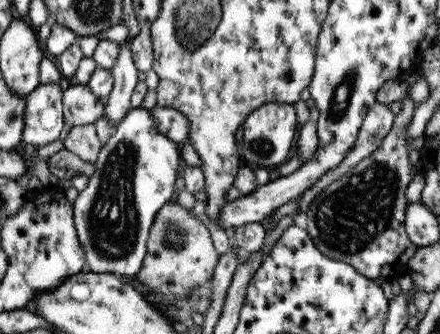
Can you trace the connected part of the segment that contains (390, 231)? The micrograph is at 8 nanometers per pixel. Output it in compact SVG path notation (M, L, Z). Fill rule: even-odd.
M405 95L401 109L393 117L392 127L371 155L353 165L341 178L327 184L308 203L306 233L315 249L327 259L351 264L361 275L375 280L385 273L399 275L407 271L408 259L418 249L405 234L404 211L407 207L405 188L414 172L408 162L409 148L418 149L424 138L407 140L405 131L413 117L416 104Z

